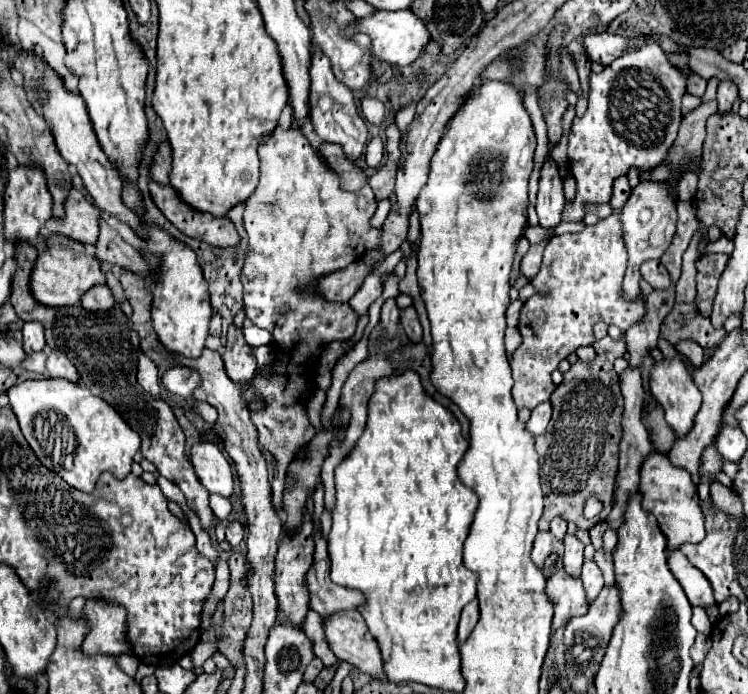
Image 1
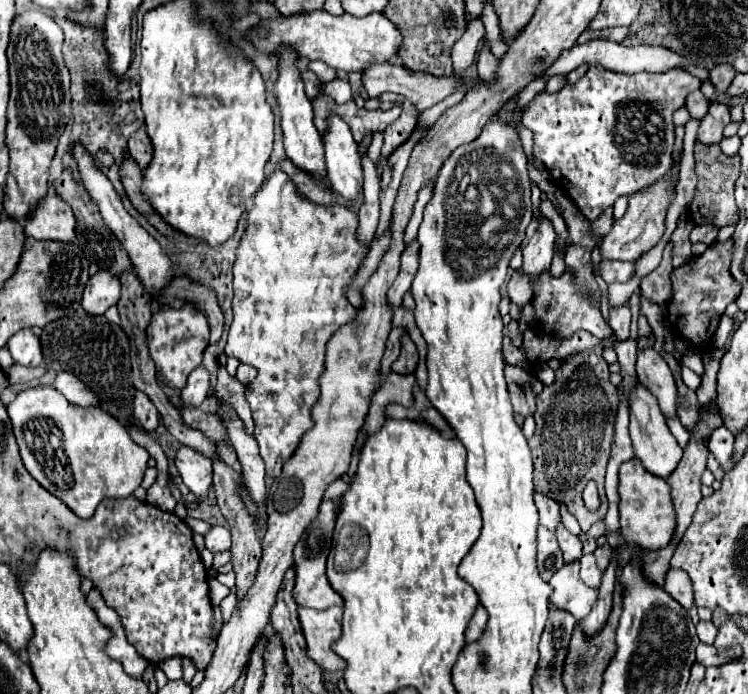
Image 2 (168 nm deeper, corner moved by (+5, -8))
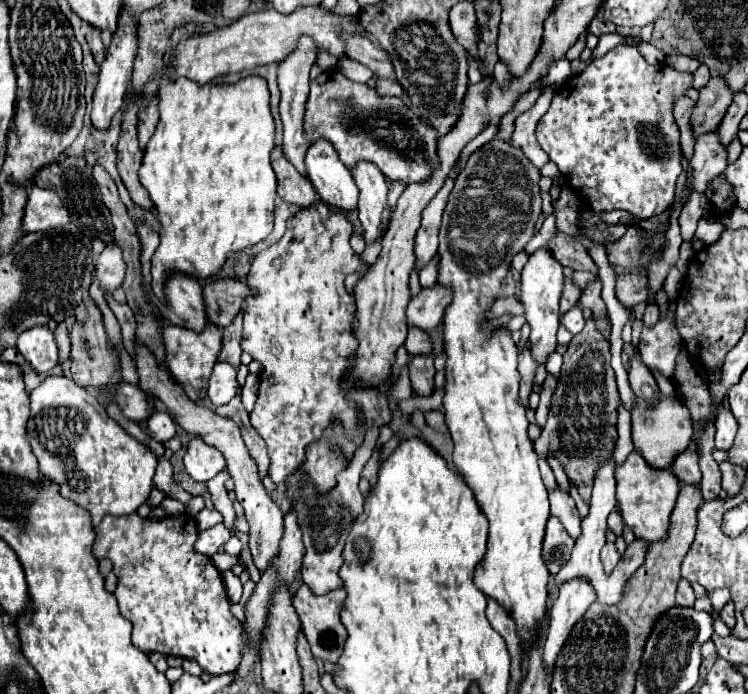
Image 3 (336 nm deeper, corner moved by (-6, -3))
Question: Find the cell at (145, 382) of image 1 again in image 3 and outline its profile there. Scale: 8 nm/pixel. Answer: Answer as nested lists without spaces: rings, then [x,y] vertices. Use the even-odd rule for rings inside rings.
[[[154,411],[148,419],[148,433],[152,439],[156,439],[160,443],[172,439],[176,433],[174,419],[166,411]]]

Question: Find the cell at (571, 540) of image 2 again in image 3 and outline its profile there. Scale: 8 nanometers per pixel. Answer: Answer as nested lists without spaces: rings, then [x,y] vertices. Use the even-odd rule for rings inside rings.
[[[556,489],[554,493],[550,493],[550,513],[558,515],[558,519],[562,521],[564,529],[574,537],[580,537],[580,517],[574,505],[574,499],[568,493],[562,493],[560,489]]]

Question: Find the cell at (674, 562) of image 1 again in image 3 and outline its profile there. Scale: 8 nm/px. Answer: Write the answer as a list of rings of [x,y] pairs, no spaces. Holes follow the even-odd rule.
[[[680,579],[678,583],[678,591],[676,591],[676,605],[684,605],[684,607],[692,607],[696,601],[694,589],[690,585],[688,579]]]

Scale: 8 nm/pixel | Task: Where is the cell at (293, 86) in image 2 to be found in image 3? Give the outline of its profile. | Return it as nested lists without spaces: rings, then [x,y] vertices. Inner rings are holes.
[[[314,141],[304,157],[306,173],[322,201],[332,207],[350,211],[358,205],[358,187],[348,167],[336,157],[328,141]]]

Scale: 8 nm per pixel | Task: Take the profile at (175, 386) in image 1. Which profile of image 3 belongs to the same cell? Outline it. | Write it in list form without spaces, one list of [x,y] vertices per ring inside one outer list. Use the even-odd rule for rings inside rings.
[[[218,361],[212,369],[210,381],[208,381],[208,399],[212,401],[212,405],[226,405],[238,389],[238,381],[236,381],[236,369],[232,369],[228,363]]]

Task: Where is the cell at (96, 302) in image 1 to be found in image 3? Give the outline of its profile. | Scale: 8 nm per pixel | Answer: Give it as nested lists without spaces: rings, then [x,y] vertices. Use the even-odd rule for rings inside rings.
[[[106,247],[102,255],[96,259],[96,275],[100,281],[100,291],[104,295],[112,295],[124,283],[126,263],[122,259],[122,251],[118,247]]]

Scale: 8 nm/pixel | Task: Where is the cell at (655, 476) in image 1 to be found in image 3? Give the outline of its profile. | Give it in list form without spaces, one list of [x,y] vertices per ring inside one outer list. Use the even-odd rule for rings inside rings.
[[[632,451],[624,461],[624,465],[616,469],[616,481],[618,481],[616,499],[622,511],[622,519],[634,531],[636,539],[662,541],[664,537],[668,537],[670,515],[680,493],[680,483],[676,475],[670,469],[652,469],[640,457],[640,453]]]

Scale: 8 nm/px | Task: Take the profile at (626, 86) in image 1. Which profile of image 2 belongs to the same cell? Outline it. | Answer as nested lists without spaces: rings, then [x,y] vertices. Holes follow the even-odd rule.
[[[591,66],[581,80],[567,84],[557,94],[539,92],[521,114],[521,122],[533,132],[533,154],[545,164],[553,182],[571,196],[587,220],[595,220],[603,210],[611,208],[619,196],[629,198],[649,188],[671,170],[671,150],[675,142],[671,116],[699,84],[697,76],[679,68],[665,74],[615,74],[603,66]]]

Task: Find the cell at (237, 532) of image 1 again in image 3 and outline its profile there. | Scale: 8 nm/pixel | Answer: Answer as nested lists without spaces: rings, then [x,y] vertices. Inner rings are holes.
[[[220,523],[220,525],[214,525],[214,527],[206,529],[206,531],[200,531],[198,541],[196,541],[194,547],[196,547],[198,553],[204,553],[204,555],[212,557],[230,537],[232,537],[230,529],[226,529],[226,525]]]

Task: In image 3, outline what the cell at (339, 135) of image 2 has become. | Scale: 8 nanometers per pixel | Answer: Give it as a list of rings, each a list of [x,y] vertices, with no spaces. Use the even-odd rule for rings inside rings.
[[[358,161],[350,169],[350,173],[360,191],[358,213],[364,227],[364,237],[366,243],[372,243],[382,233],[390,217],[390,207],[386,203],[386,193],[388,193],[386,177],[376,169],[376,165],[368,161]]]

